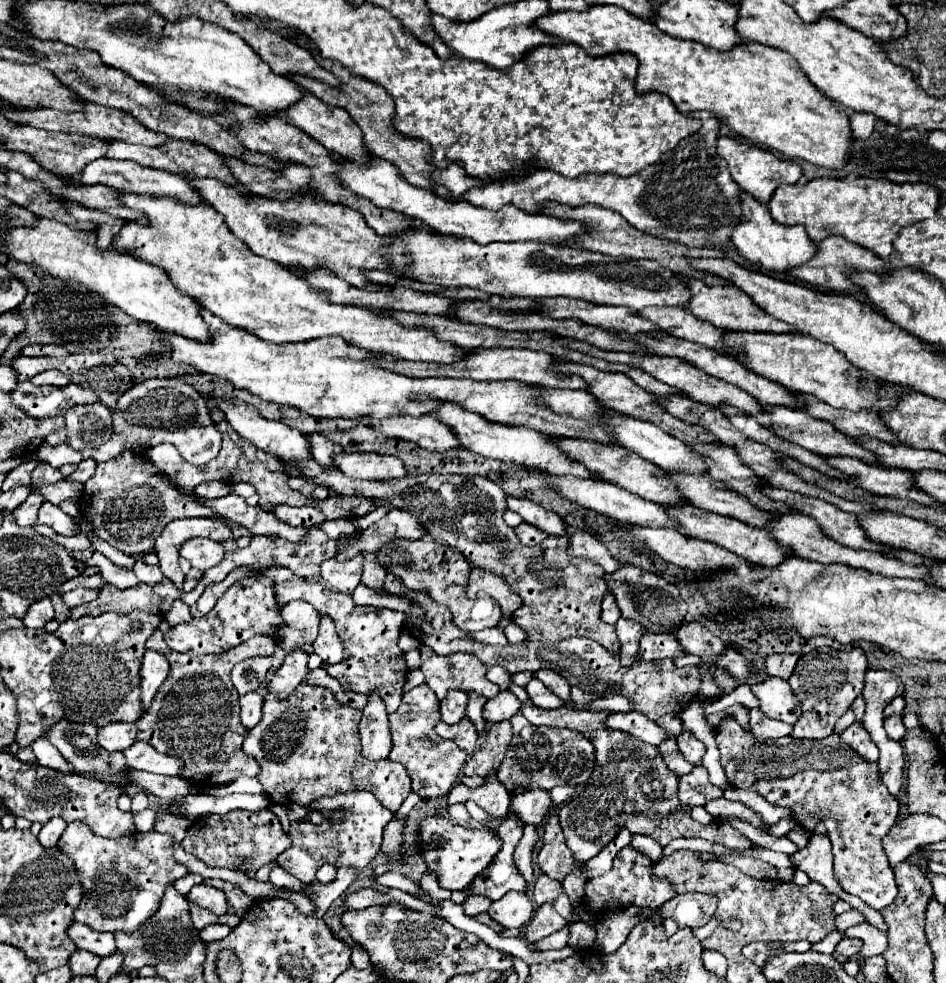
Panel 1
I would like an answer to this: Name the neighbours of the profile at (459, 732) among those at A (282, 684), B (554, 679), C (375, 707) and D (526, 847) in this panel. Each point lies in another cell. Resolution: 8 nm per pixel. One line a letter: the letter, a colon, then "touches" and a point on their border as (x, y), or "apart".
A: apart
B: apart
C: apart
D: apart

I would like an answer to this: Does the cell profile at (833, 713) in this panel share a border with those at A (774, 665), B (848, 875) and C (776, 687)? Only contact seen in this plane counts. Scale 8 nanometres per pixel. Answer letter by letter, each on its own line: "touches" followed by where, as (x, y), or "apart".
A: touches (794, 667)
B: touches (810, 738)
C: touches (798, 699)

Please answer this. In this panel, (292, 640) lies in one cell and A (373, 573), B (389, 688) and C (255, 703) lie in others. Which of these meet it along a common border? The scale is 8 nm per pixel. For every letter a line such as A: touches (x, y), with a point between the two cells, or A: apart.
A: apart
B: touches (302, 600)
C: apart

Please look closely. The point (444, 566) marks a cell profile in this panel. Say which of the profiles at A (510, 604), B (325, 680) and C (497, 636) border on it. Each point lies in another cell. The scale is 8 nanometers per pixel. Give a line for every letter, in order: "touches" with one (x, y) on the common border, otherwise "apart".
A: touches (467, 585)
B: apart
C: touches (482, 629)

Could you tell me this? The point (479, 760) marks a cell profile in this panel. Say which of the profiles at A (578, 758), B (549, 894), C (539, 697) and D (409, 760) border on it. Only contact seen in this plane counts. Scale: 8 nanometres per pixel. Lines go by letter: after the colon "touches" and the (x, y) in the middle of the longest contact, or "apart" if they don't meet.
A: touches (509, 746)
B: apart
C: apart
D: touches (464, 764)

